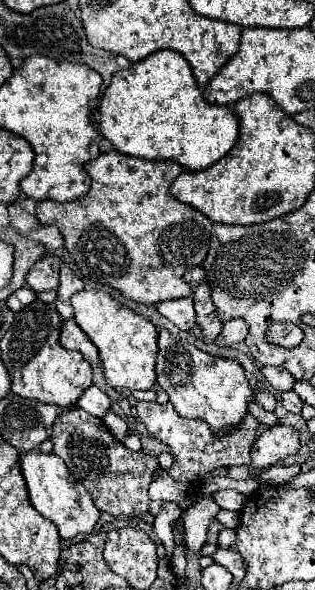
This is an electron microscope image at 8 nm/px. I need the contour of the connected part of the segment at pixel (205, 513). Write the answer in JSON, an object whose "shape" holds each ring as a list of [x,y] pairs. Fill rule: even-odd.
{"shape":[[[200,496],[198,502],[184,512],[184,534],[186,534],[184,542],[186,542],[186,550],[192,556],[196,556],[204,546],[206,530],[218,510],[220,508],[212,500],[212,496]]]}

